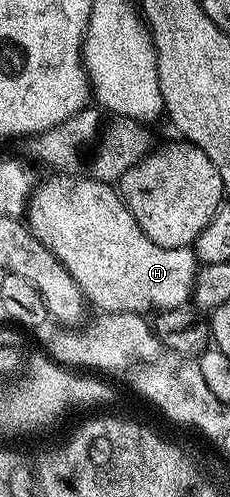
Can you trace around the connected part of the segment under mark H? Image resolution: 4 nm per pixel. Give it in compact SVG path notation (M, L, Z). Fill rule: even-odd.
M54 178L34 192L29 226L65 265L90 306L100 307L103 313L158 313L184 306L192 298L197 256L191 247L169 249L149 241L114 186L97 180Z

